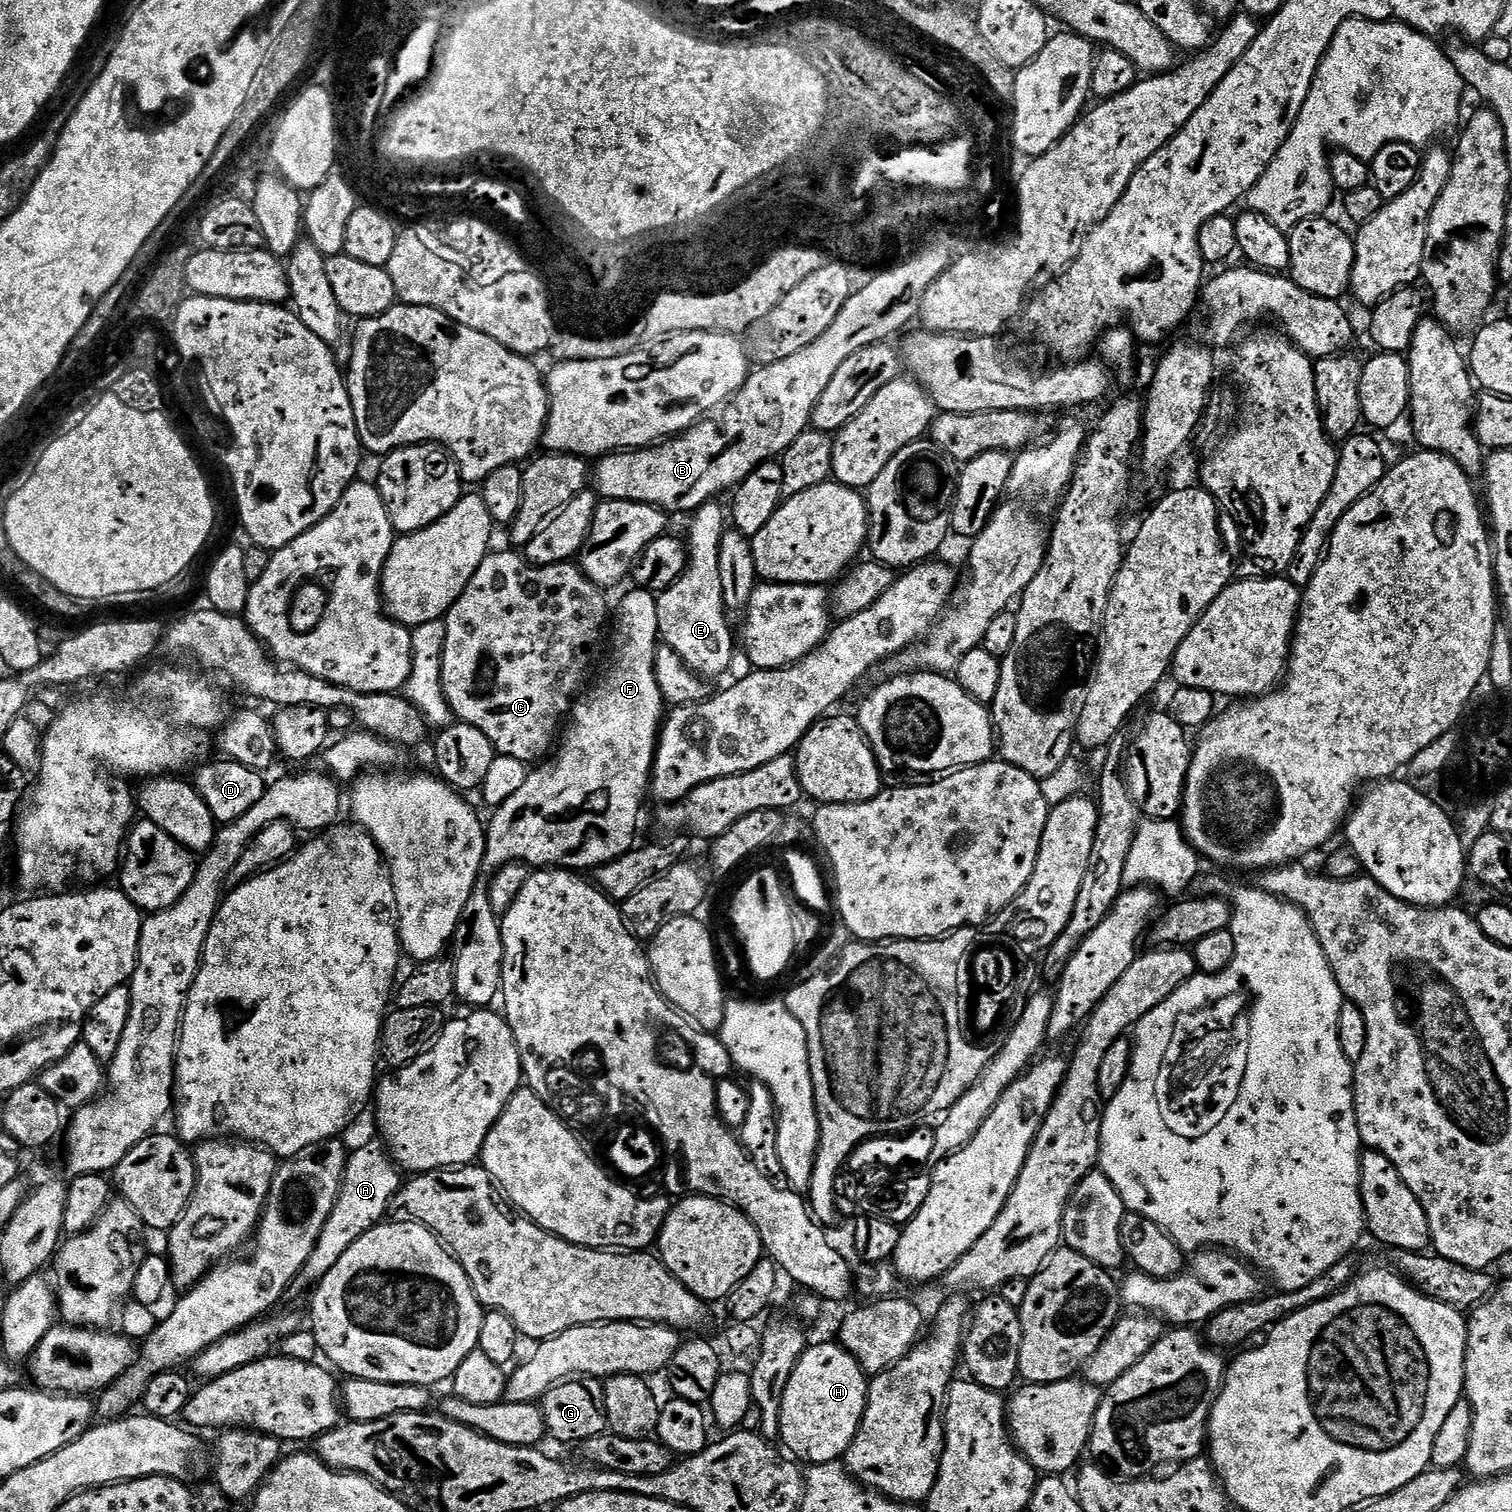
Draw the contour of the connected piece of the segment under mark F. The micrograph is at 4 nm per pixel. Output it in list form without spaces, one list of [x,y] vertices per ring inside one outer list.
[[[633,587],[631,591],[621,598],[620,609],[617,612],[615,609],[614,612],[616,633],[613,636],[611,633],[610,636],[613,664],[609,666],[608,673],[597,682],[596,688],[589,687],[572,705],[570,719],[562,732],[562,743],[555,749],[554,755],[539,766],[533,767],[523,785],[501,805],[496,806],[491,813],[492,821],[487,821],[488,841],[480,867],[481,876],[476,880],[470,894],[470,902],[466,902],[466,907],[462,909],[462,918],[458,922],[454,937],[455,999],[464,1004],[472,1004],[468,1006],[473,1009],[483,1009],[491,1005],[488,1003],[495,996],[497,999],[501,995],[504,947],[502,934],[497,927],[498,916],[493,912],[488,897],[489,878],[502,870],[502,866],[517,862],[535,866],[540,870],[595,870],[600,865],[626,855],[634,848],[632,839],[636,836],[636,823],[640,820],[640,803],[644,800],[644,792],[646,796],[650,788],[656,743],[660,740],[662,721],[666,716],[666,701],[654,674],[656,650],[660,640],[656,596],[646,588]]]

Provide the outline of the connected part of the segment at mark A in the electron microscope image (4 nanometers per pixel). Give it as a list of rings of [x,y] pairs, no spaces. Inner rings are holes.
[[[383,1143],[364,1144],[361,1148],[351,1149],[342,1174],[342,1186],[338,1190],[338,1202],[334,1202],[334,1210],[330,1210],[330,1218],[326,1218],[326,1226],[322,1226],[318,1246],[314,1246],[310,1258],[306,1258],[306,1266],[302,1266],[296,1275],[291,1291],[307,1293],[318,1281],[326,1278],[326,1274],[334,1270],[338,1258],[342,1258],[342,1254],[346,1254],[346,1250],[362,1238],[362,1234],[381,1223],[387,1217],[384,1215],[389,1215],[392,1199],[400,1191],[401,1183],[401,1169]]]

